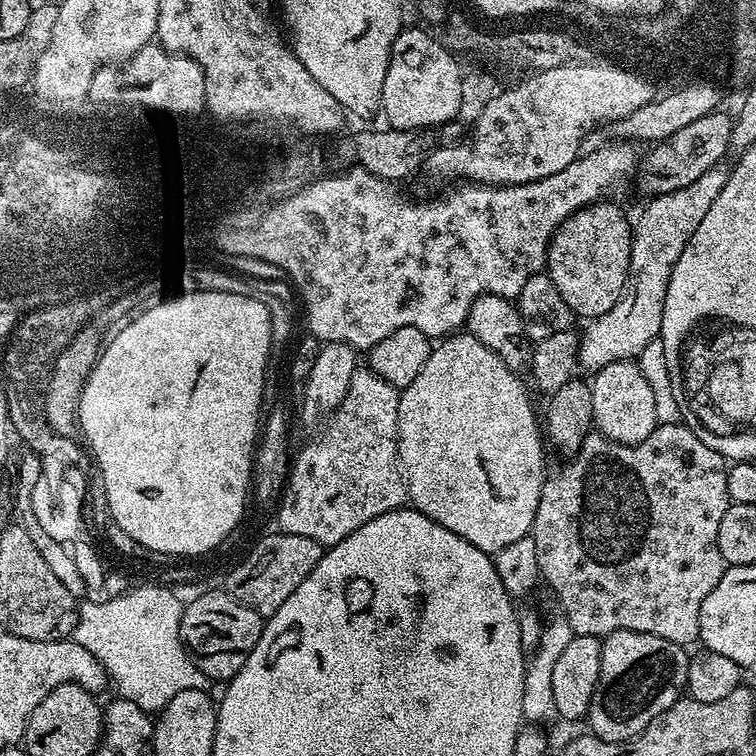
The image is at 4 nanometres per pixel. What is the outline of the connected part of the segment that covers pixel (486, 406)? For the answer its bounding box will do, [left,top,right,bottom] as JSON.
[397,334,546,554]

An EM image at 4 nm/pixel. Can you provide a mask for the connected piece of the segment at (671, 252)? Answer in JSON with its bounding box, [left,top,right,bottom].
[579,162,729,374]

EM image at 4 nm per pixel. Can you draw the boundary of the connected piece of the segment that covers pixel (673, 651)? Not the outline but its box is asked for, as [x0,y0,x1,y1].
[586,630,689,742]

